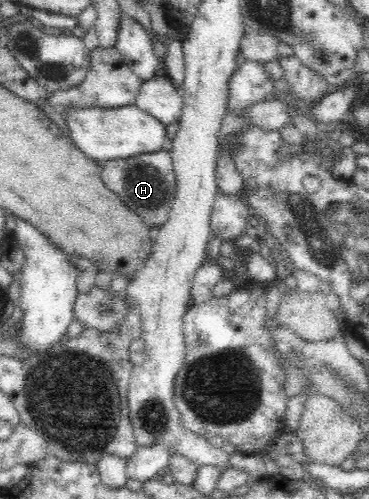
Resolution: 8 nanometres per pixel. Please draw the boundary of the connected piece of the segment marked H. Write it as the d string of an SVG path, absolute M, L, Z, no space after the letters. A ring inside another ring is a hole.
M160 148L160 150L136 154L130 158L102 162L100 178L106 188L115 192L122 203L142 217L150 228L159 228L169 218L176 193L176 179L170 151Z

